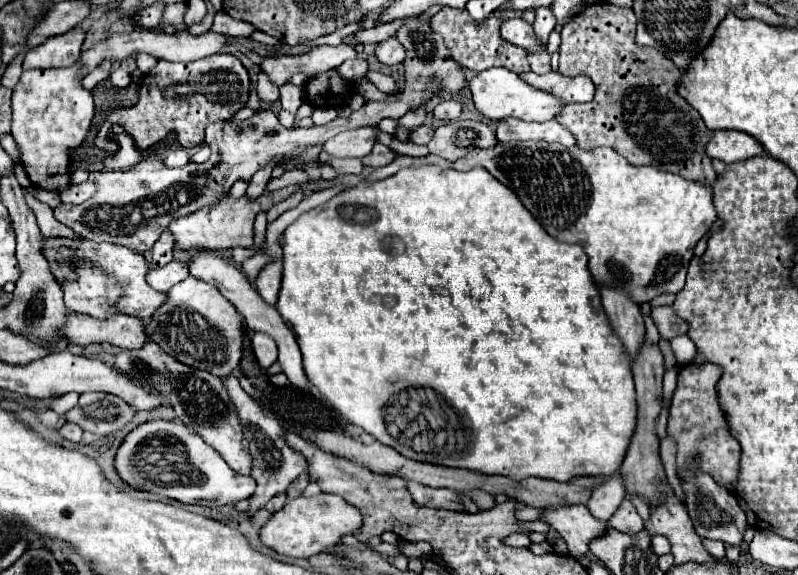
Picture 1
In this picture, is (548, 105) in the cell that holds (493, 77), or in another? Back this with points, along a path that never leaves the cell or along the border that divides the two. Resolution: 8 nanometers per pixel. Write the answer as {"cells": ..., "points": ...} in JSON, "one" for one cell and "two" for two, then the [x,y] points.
{"cells":"one","points":[[521,93]]}

